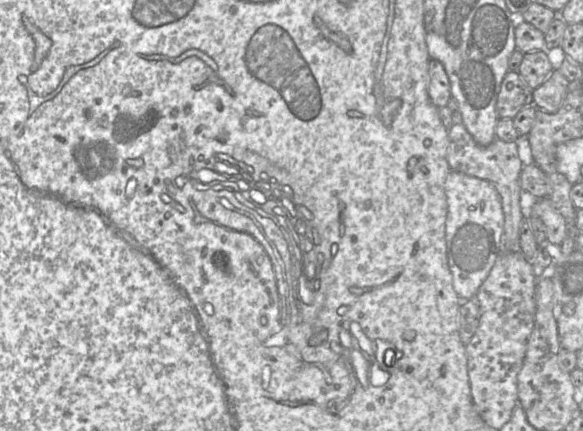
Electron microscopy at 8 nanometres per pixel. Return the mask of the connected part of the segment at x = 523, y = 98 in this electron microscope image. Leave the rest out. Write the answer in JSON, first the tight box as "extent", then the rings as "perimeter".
{"extent":[497,71,533,119],"perimeter":[[[508,71],[504,77],[497,98],[497,114],[500,118],[514,119],[525,107],[533,105],[533,89],[519,73]]]}

